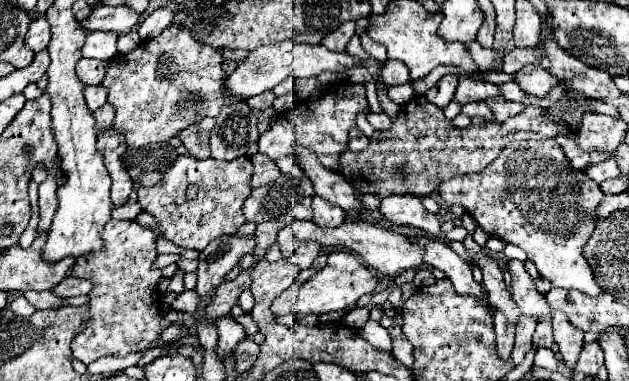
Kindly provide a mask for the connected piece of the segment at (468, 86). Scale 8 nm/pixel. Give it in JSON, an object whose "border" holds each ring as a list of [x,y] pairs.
{"border":[[[461,74],[459,76],[459,86],[457,86],[457,92],[455,92],[455,100],[459,104],[487,100],[493,94],[497,94],[497,90],[493,90],[491,82],[481,80],[481,78],[473,78],[469,74]]]}

